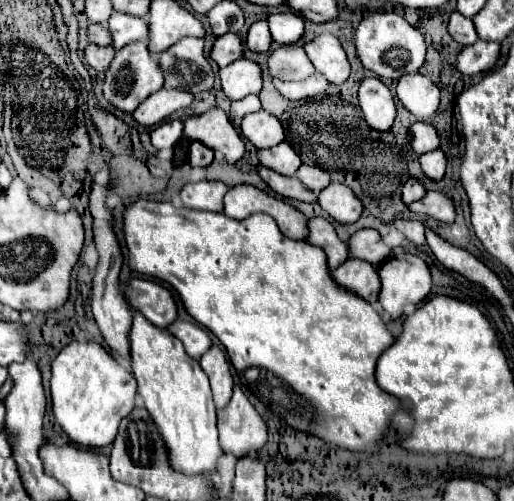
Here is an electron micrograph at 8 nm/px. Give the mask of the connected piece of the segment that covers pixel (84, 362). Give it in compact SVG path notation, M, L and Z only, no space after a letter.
M71 341L67 347L61 349L61 353L53 361L53 373L51 373L51 399L53 399L53 413L55 421L61 425L61 429L69 435L71 443L83 445L83 447L105 447L113 443L119 423L123 417L127 417L135 409L135 393L137 393L137 381L129 369L125 369L119 361L113 359L113 355L95 341Z

